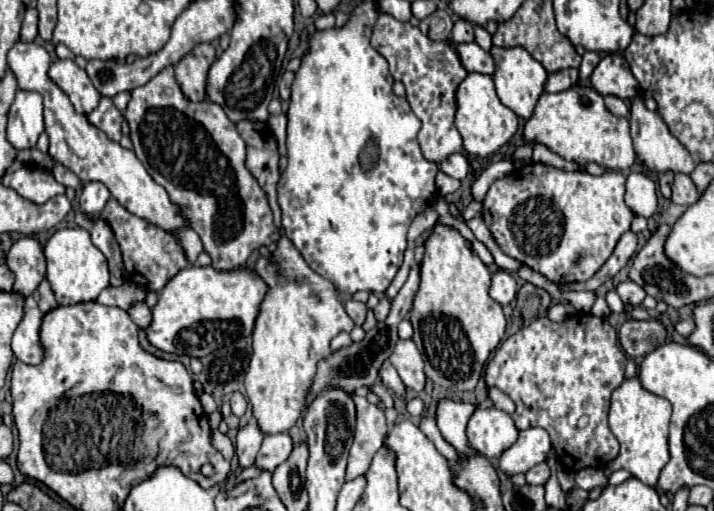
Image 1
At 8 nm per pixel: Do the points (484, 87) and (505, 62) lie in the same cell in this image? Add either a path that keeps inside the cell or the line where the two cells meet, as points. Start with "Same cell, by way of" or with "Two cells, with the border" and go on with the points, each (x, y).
Two cells, with the border (492, 76), (500, 101), (506, 107), (508, 107), (508, 109), (511, 109), (519, 118)

